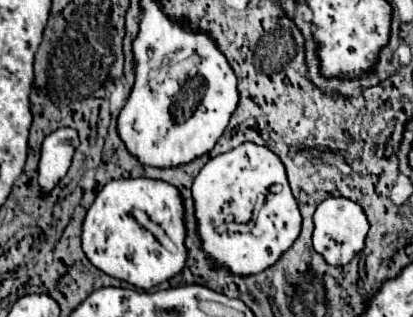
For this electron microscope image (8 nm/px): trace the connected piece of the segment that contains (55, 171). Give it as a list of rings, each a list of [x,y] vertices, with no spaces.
[[[59,128],[45,138],[39,162],[39,186],[43,194],[47,194],[67,174],[77,146],[79,134],[73,128]]]

